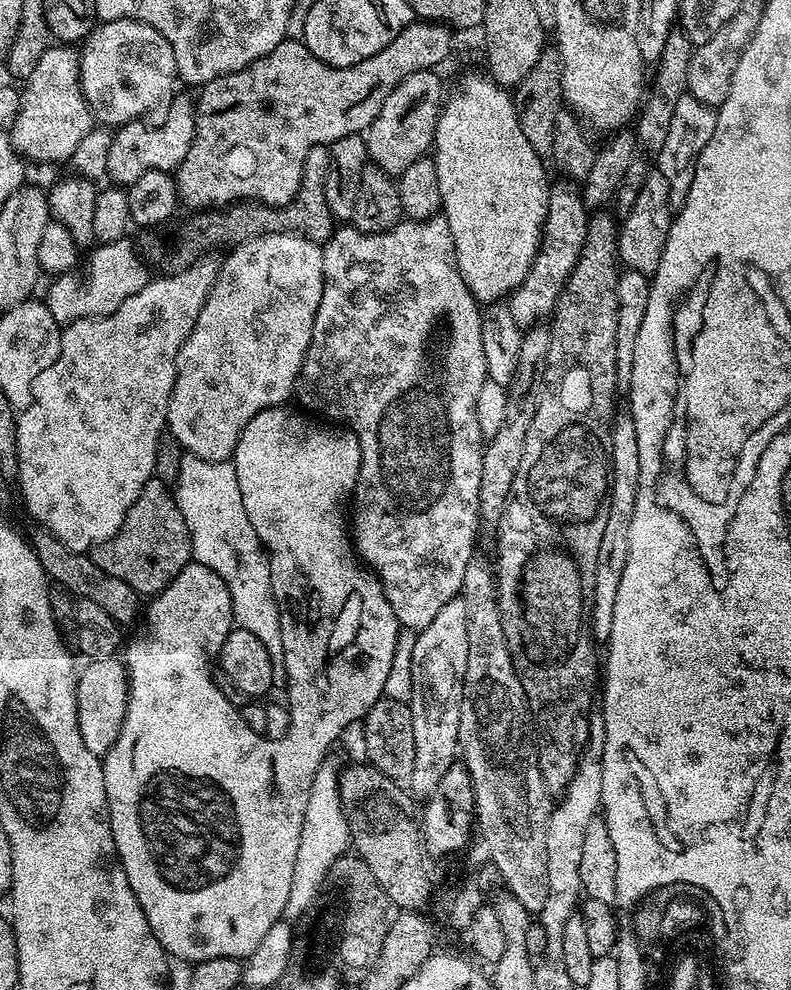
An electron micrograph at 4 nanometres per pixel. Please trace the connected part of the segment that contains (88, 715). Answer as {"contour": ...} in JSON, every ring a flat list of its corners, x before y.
{"contour":[[119,659,88,660,76,678,78,730,90,754,103,757,118,742,128,705,128,669]]}

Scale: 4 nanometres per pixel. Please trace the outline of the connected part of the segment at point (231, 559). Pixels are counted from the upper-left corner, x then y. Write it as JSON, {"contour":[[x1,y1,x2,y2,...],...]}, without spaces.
{"contour":[[185,454,182,470,174,485,174,495,192,536,192,560,206,565,222,578,230,594,232,620,239,627,250,630,250,634,262,642,264,652,270,654,273,685,287,685,280,611,270,582,268,553,254,530,250,508,242,498,242,490,238,490,235,463]]}

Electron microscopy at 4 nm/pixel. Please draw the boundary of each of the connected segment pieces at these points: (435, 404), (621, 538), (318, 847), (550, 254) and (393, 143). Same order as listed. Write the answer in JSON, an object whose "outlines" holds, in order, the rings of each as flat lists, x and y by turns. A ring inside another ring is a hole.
{"outlines":[[[442,214,431,216,425,220,409,220,404,218,401,219,400,223,395,224,393,228,388,228,384,232,359,232,357,228,351,226,340,226,333,231,332,237,323,245,323,249,322,274,324,275,324,289,322,290,322,302,318,302,318,314,314,318,312,341,306,350,306,358,300,367,300,377,296,380,294,396,295,399,300,399,301,405,299,404,299,407,301,409,307,410,312,414,319,414,321,417,327,418,332,422,343,422,347,427,352,429,352,433,358,438,358,442,360,443,360,473,356,479,355,493,350,500,350,535,361,561,371,571,375,572,376,577,380,579,380,585,386,594,386,602,390,602,390,610,394,610,396,620,400,623,401,629,419,630,430,626,430,622,434,622,434,617,442,610,442,606,446,606,446,602,459,597,462,577,466,575,466,566,470,562,470,558,477,551,476,530,480,530,482,526,480,522,480,507,478,506,478,490,482,486,482,458,484,457,484,450,478,426,478,417,475,414,478,392,482,389,482,384,485,380,488,379,486,355,482,350,482,330,480,329,482,308,473,299,470,290,466,286,466,282,462,278,462,274,458,270,458,266,456,265,456,251,454,250,454,238,450,234,450,226]],[[617,411,612,418,611,470,609,472,608,504,605,529,602,530,601,545,598,546,597,565,594,568,594,594,588,612,589,628,593,639,607,643,613,629,614,601,618,594,622,570,629,558,630,522,633,521,634,502,638,488,638,438,631,411]],[[332,758,325,760,324,765,322,765,322,767,320,767,318,770,318,774,314,774,314,786,310,786,310,802,306,802,306,818,302,822,302,838,298,838,298,862,294,862,294,878,290,882,290,898,286,898,286,910,284,911,283,915,283,919,289,922,299,921,300,917,303,916,305,912,307,912,310,905,316,901,316,896,320,893,320,887,326,878,326,874,330,870,330,866,334,866,334,862,338,862,338,858,345,855,345,853,347,853,350,848,347,818,346,814,343,812,342,798,339,796,339,780,341,769,339,767,336,768,334,760,335,759]],[[563,182,548,194,548,213,542,230,542,238,536,247,536,257,524,281,507,297,506,303,512,311,514,322,519,326,536,326,547,321,556,308,558,298,578,262,582,242,586,240,589,209,584,206,583,195,576,192,571,183]],[[435,71,415,72,410,74,394,89,390,98,378,110,378,118,368,127,368,158,377,164,386,174,398,178,406,166,416,162,420,156,429,155,436,139,436,120,440,117,440,109,446,99,446,88,436,77]]]}

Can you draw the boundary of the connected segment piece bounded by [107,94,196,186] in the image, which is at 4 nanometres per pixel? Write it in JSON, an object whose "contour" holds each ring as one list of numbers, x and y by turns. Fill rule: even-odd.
{"contour":[[173,95,172,103,166,108,168,117,157,128,151,128,144,124,148,122,139,119,119,125,112,132,107,179,113,185,127,186,138,182,138,178,150,170,172,172,179,168,186,158,186,150,190,150,196,137,196,106,193,97,180,95]]}

